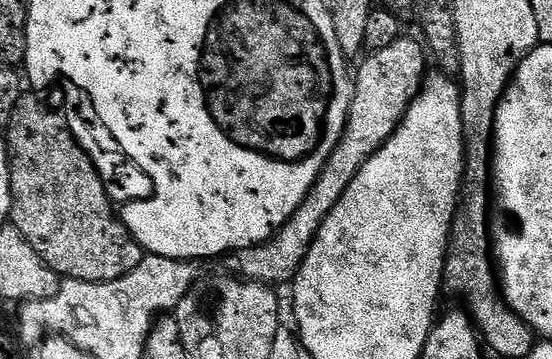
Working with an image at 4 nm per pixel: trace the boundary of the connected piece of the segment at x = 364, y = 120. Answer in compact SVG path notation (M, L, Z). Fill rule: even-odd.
M400 36L387 48L370 51L366 55L368 58L360 64L359 71L354 71L351 103L343 134L337 140L311 191L305 196L305 200L301 200L297 212L289 216L285 225L276 230L268 242L250 246L248 250L242 251L241 274L244 279L264 284L294 283L295 273L301 268L321 224L341 200L341 196L349 188L359 169L395 134L400 119L407 114L408 106L419 94L419 88L423 85L423 79L429 70L429 58L425 53L424 43L416 38Z

